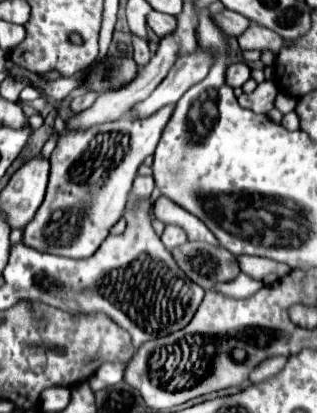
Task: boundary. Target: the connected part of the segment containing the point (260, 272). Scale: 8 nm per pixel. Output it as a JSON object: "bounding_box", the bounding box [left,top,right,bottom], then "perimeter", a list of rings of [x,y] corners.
{"bounding_box":[237,255,291,279],"perimeter":[[[239,255],[237,257],[241,271],[251,275],[253,279],[263,279],[269,273],[277,273],[277,275],[285,275],[287,271],[291,271],[287,265],[271,261],[271,259],[261,259],[261,257],[247,257],[247,255]]]}

